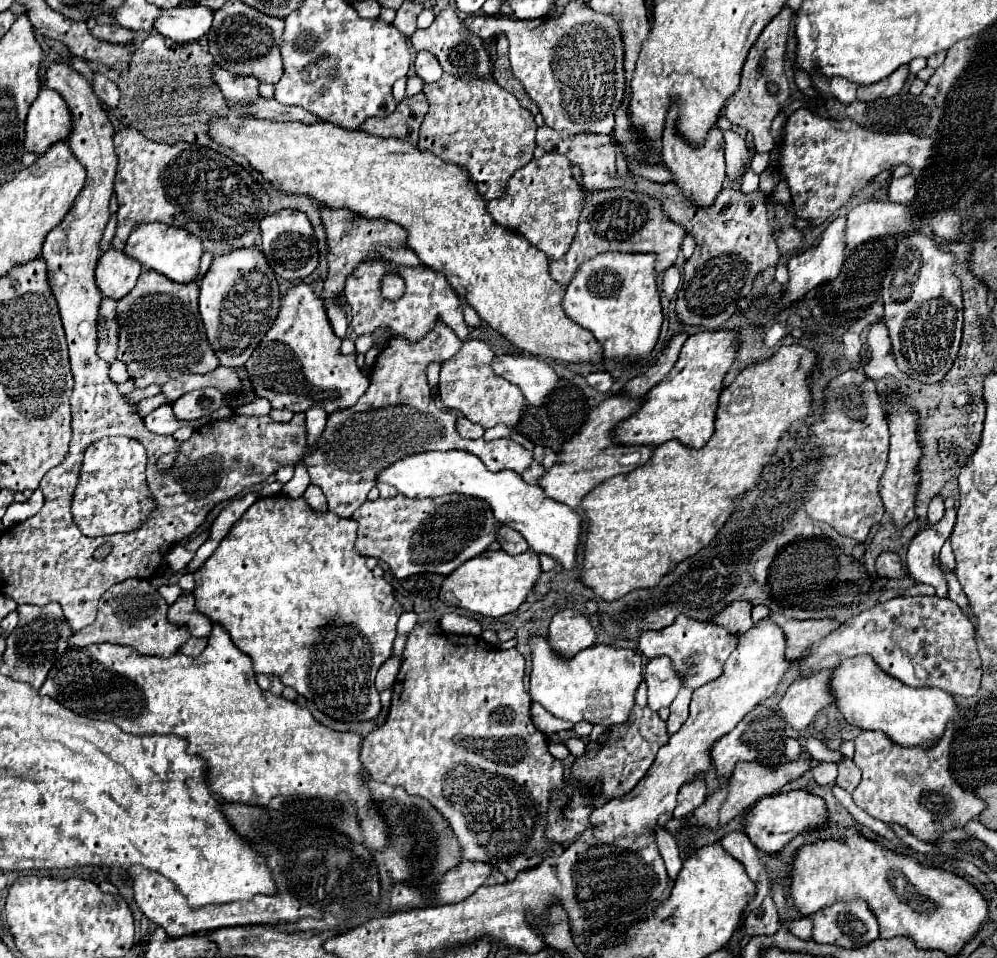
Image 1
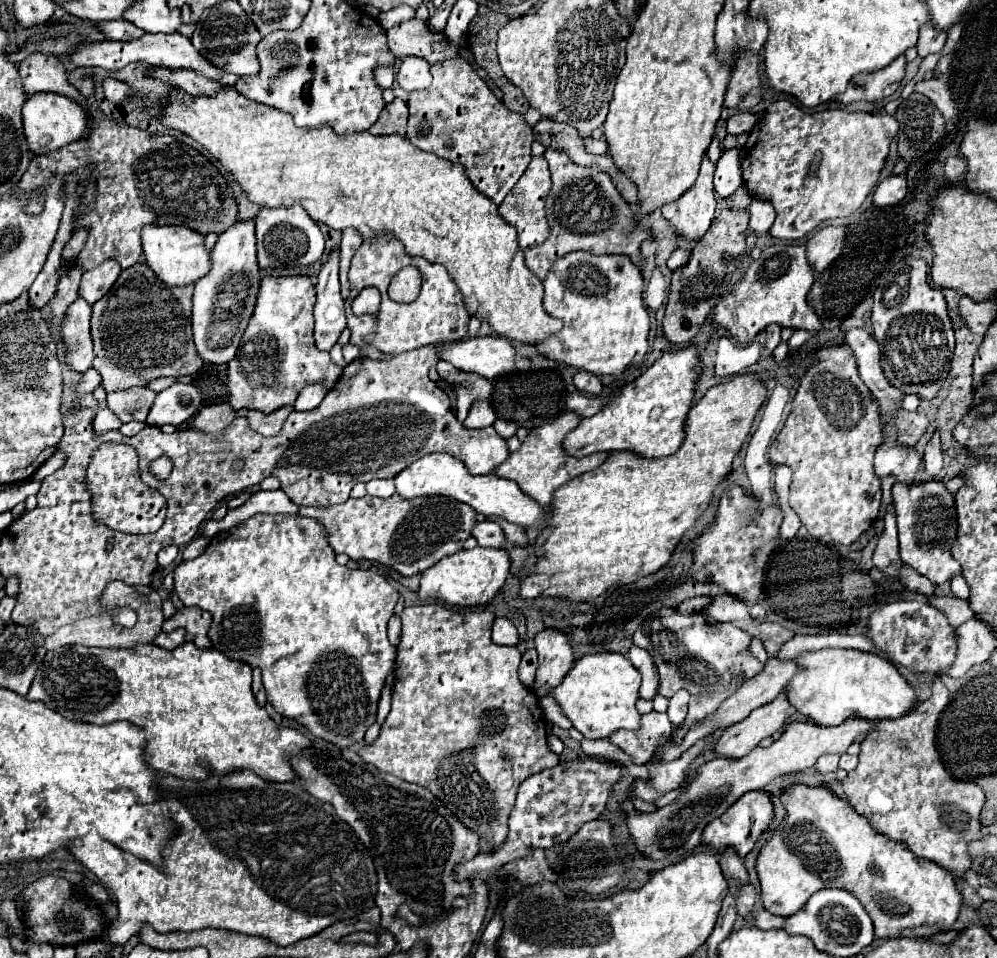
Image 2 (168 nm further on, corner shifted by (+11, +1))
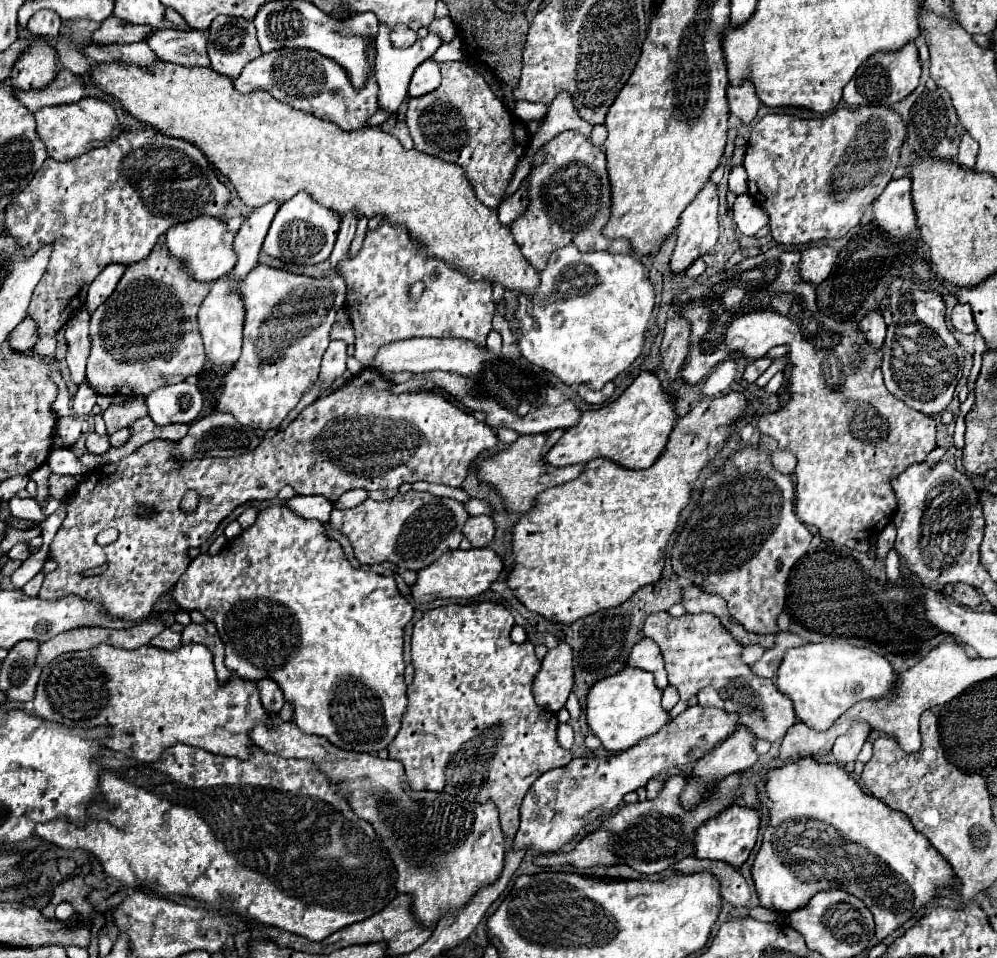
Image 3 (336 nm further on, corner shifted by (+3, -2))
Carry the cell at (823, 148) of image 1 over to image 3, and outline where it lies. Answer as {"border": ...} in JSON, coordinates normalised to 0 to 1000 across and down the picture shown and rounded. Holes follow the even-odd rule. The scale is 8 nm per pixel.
{"border":[[[841,112],[837,114],[832,120],[826,122],[818,122],[818,124],[804,124],[798,120],[788,120],[788,118],[772,118],[768,122],[764,122],[752,141],[750,147],[750,158],[746,164],[746,176],[750,181],[750,201],[752,206],[770,222],[772,227],[772,237],[774,237],[774,247],[778,254],[786,254],[786,256],[806,256],[806,254],[814,254],[814,252],[822,252],[822,249],[841,249],[847,247],[857,235],[861,235],[861,231],[865,229],[869,216],[887,199],[887,195],[893,191],[897,176],[901,174],[901,166],[903,166],[903,153],[909,141],[909,133],[907,126],[903,124],[901,118],[897,118],[893,112],[859,112],[859,114],[851,114],[851,112]]]}

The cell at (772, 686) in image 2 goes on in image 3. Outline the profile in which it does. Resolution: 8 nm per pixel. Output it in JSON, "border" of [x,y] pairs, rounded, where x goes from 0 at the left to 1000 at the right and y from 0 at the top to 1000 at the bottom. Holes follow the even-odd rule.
{"border":[[[696,736],[630,784],[612,786],[608,790],[582,790],[574,792],[568,801],[548,805],[530,824],[524,836],[522,865],[512,886],[528,886],[538,892],[560,890],[590,861],[614,849],[628,828],[646,822],[660,809],[698,796],[704,788],[732,769],[738,757],[740,748],[736,748],[736,744]]]}

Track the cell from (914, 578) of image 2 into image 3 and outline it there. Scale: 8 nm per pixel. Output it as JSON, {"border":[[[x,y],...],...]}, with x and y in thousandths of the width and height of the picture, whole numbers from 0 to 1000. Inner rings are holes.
{"border":[[[957,609],[957,611],[949,611],[945,615],[945,619],[949,623],[953,623],[955,627],[959,627],[961,632],[969,632],[969,634],[979,634],[983,629],[983,621],[977,613],[973,611],[965,611],[965,609]]]}

